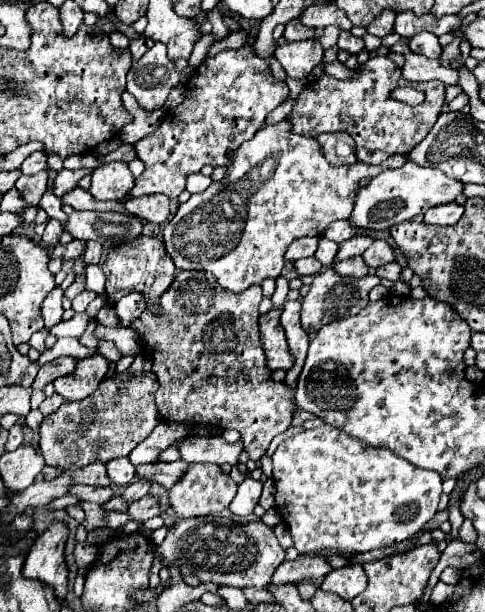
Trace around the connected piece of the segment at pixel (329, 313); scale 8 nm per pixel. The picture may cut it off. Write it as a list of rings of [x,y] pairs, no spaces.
[[[326,269],[324,273],[314,275],[310,291],[308,291],[308,295],[304,297],[304,303],[302,303],[302,327],[304,327],[304,331],[306,333],[316,333],[324,325],[328,325],[328,323],[332,323],[340,317],[360,313],[368,305],[368,291],[376,285],[380,285],[380,277],[376,277],[376,275],[366,275],[362,279],[352,279],[352,277],[336,275],[334,269]]]

